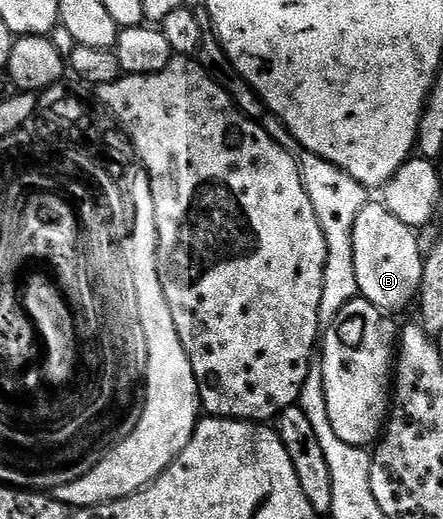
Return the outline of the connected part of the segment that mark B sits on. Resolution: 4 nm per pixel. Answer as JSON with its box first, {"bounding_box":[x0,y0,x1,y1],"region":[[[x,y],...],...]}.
{"bounding_box":[353,201,424,314],"region":[[[368,201],[354,222],[353,244],[354,244],[354,265],[357,273],[357,284],[360,297],[369,301],[371,305],[387,314],[395,314],[395,311],[401,310],[414,303],[418,290],[420,288],[421,274],[424,272],[424,251],[417,238],[418,233],[411,229],[396,215],[383,205],[382,201]]]}

